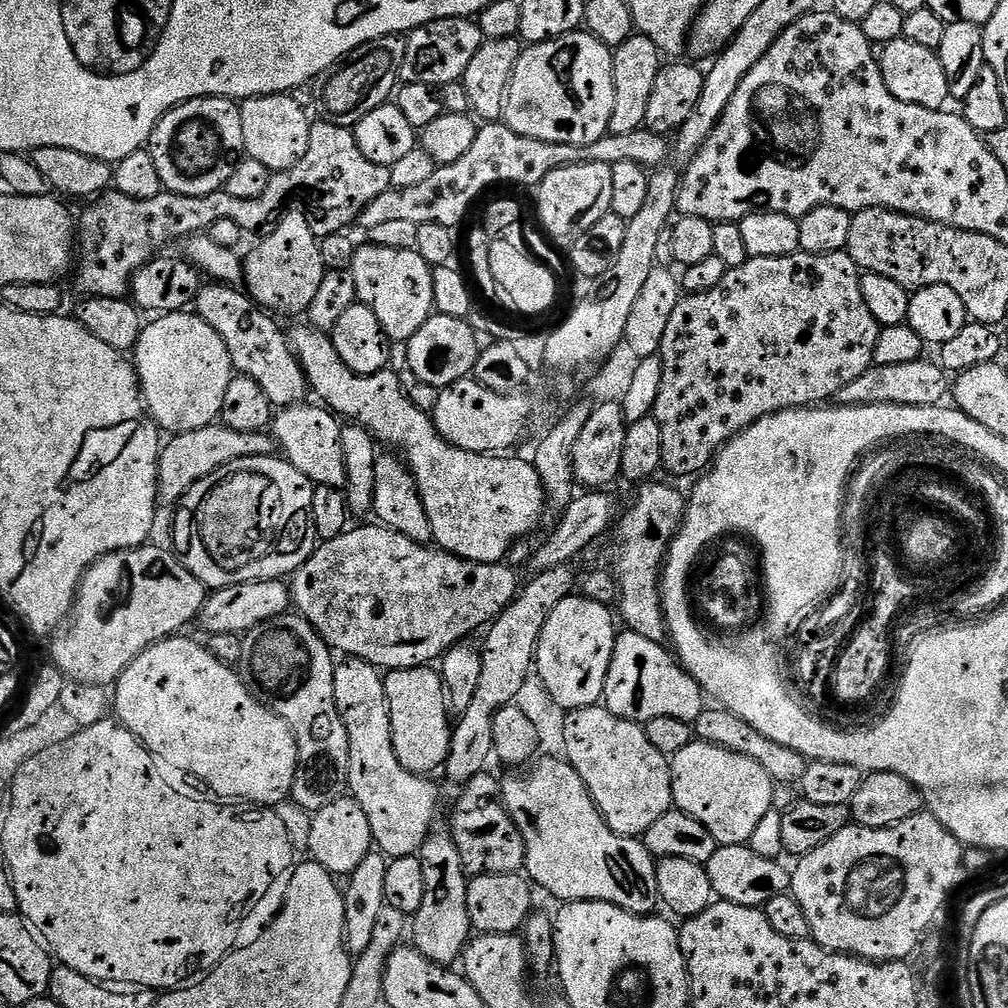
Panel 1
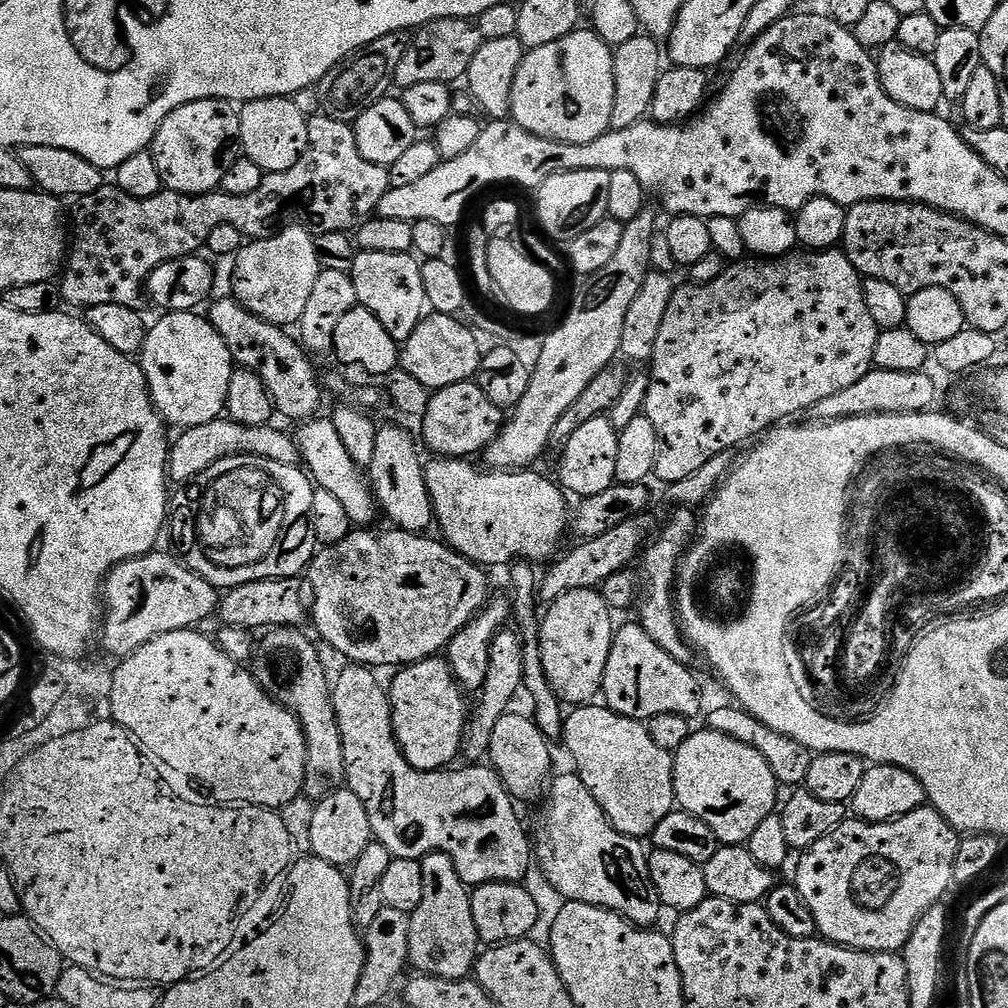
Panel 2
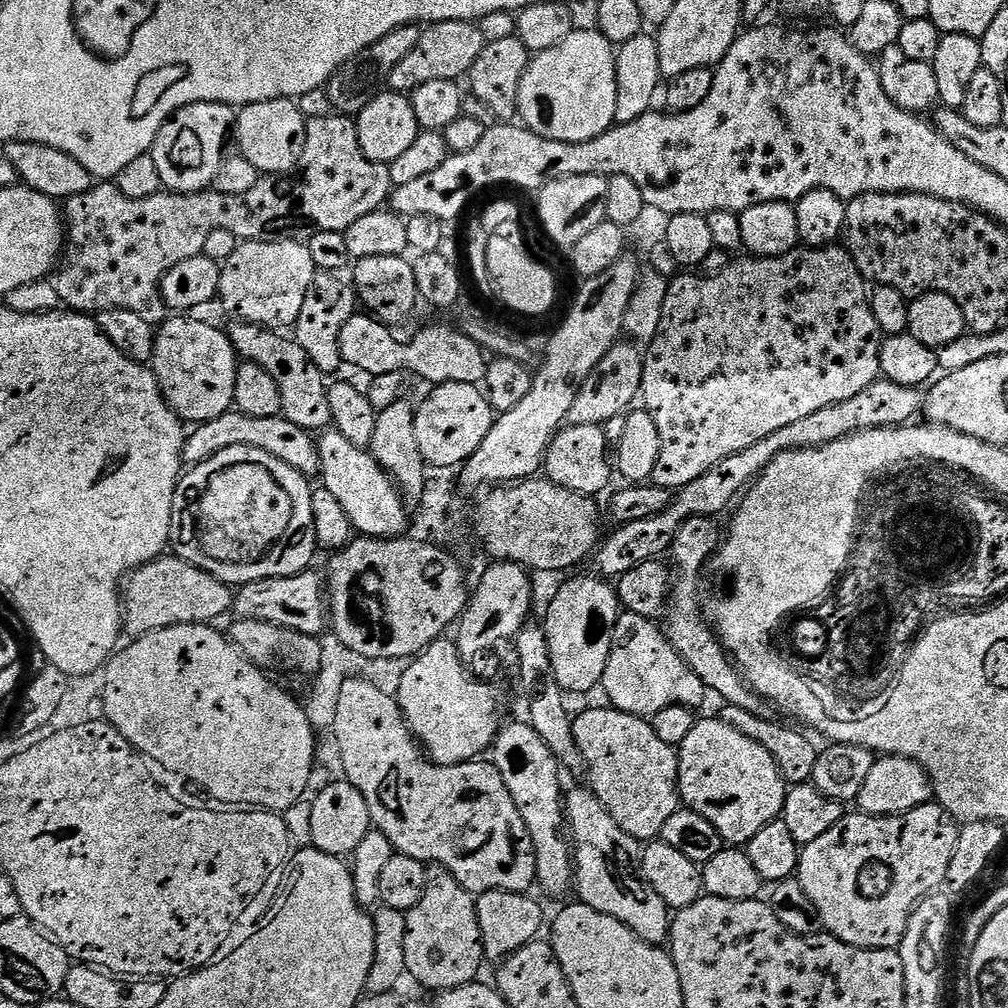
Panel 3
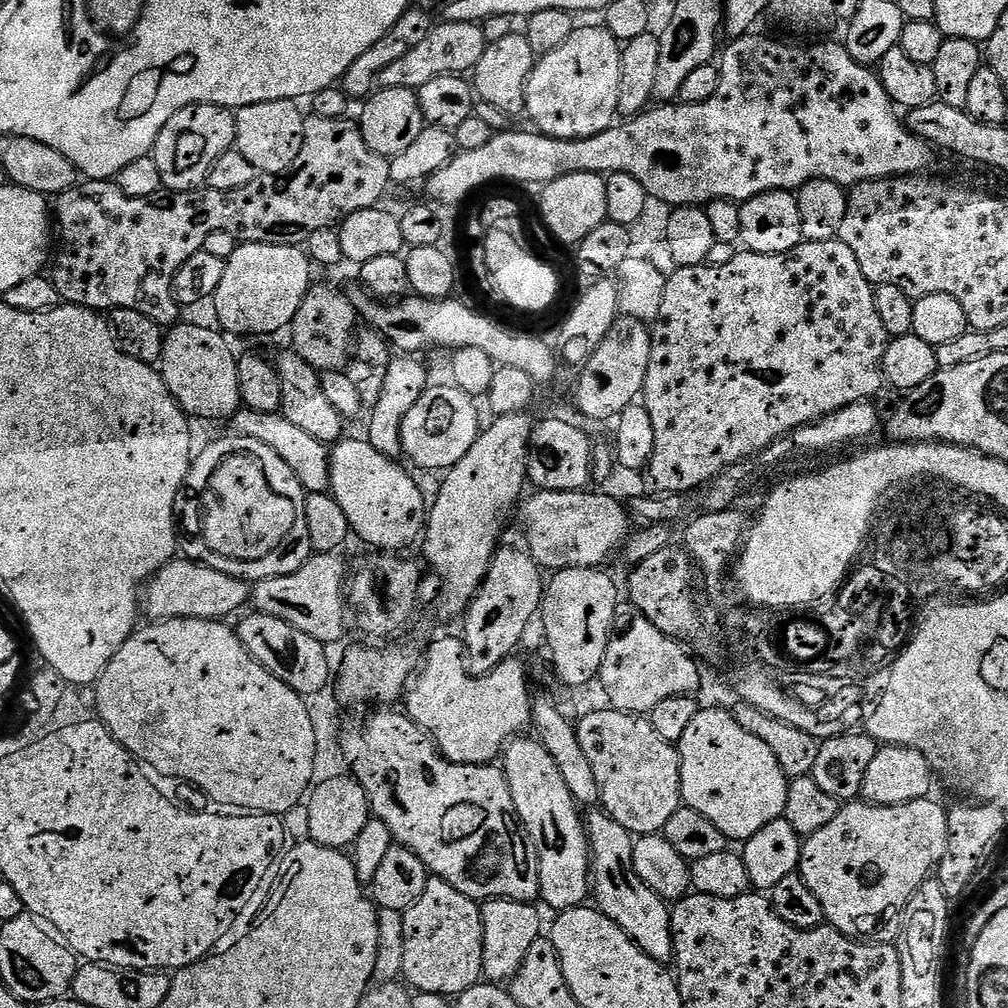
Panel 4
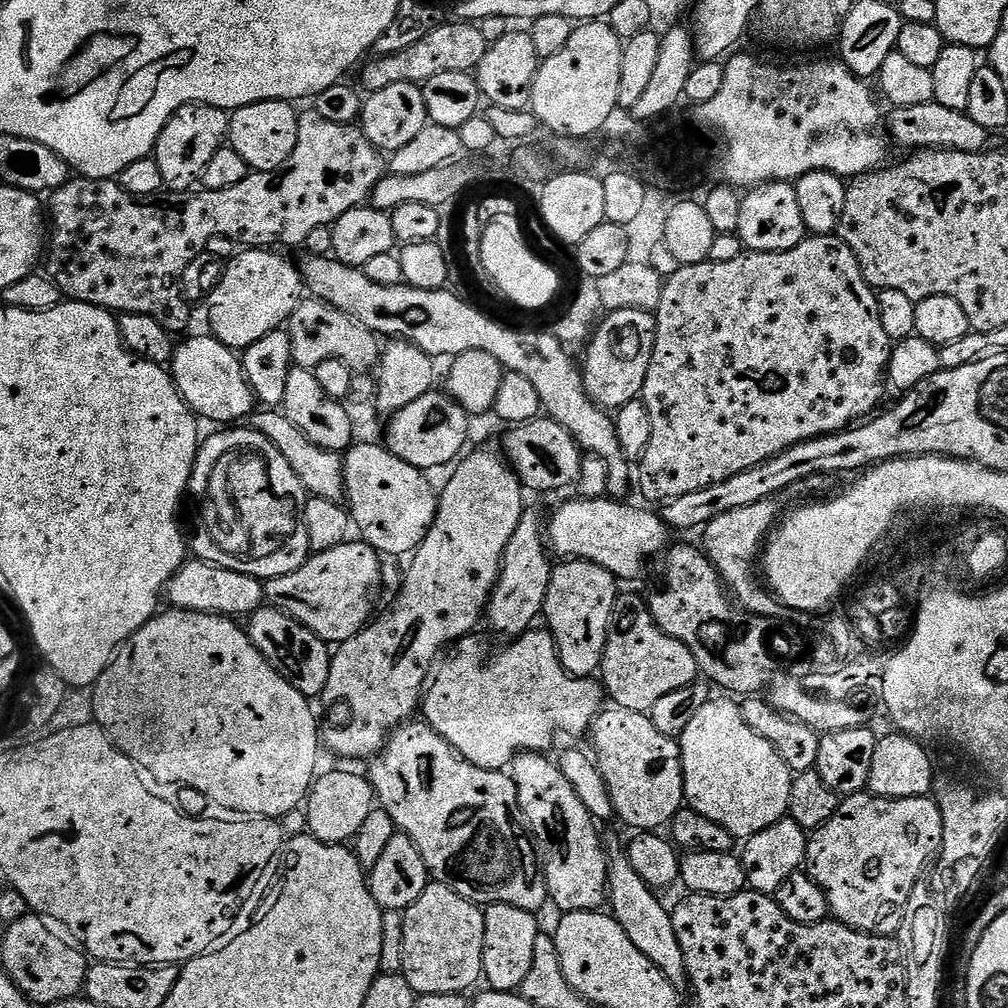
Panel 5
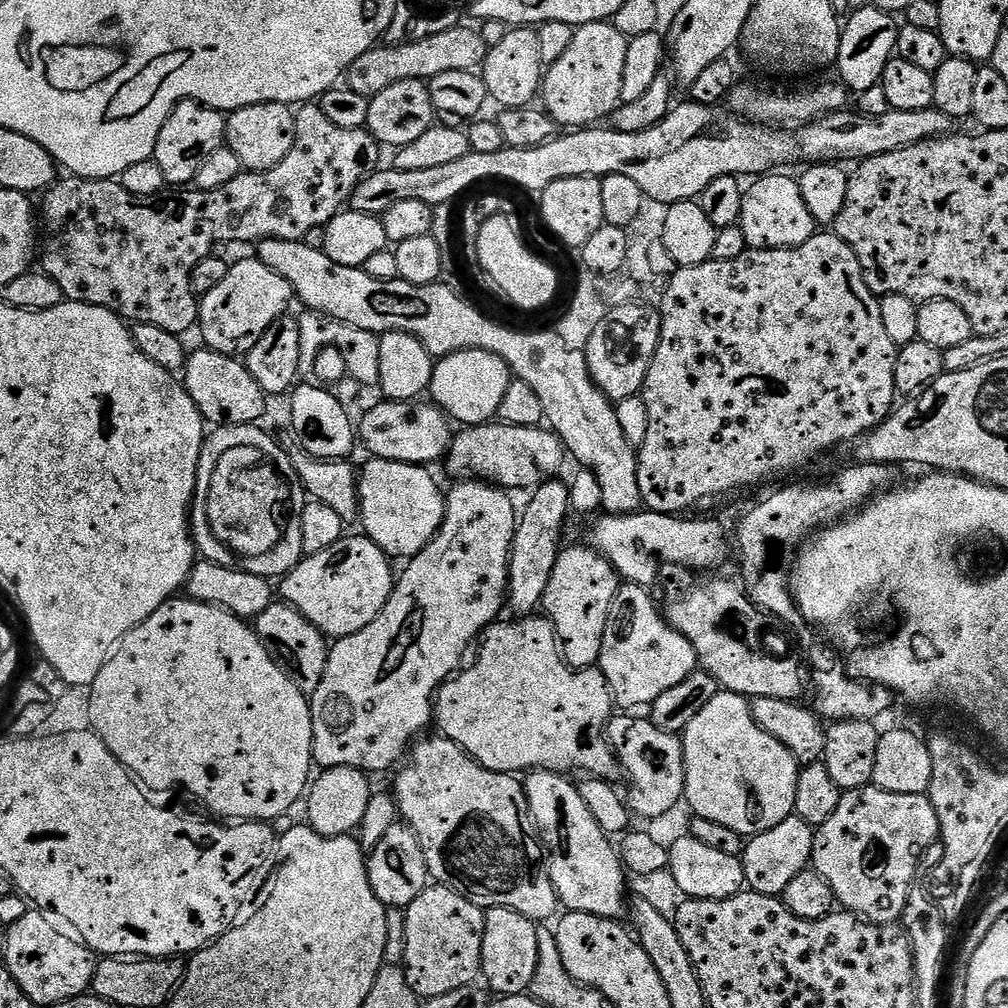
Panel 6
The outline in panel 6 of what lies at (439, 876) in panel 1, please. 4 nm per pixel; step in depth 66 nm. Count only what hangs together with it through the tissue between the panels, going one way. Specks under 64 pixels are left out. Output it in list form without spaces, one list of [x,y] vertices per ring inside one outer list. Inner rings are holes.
[[[445,884],[424,888],[406,909],[406,954],[403,970],[408,984],[420,998],[450,994],[450,990],[477,983],[482,958],[485,909]]]

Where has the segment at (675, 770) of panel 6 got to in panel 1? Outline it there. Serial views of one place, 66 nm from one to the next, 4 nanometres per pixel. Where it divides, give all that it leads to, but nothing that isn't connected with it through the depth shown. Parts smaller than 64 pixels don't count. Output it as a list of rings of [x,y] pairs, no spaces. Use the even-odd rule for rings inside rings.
[[[593,706],[591,708],[573,708],[567,713],[568,716],[564,720],[564,752],[568,755],[571,771],[578,774],[578,778],[582,778],[582,782],[586,786],[586,790],[590,794],[590,798],[596,804],[597,810],[602,814],[602,818],[606,822],[606,826],[610,826],[610,830],[619,836],[630,836],[633,838],[643,837],[646,830],[650,830],[650,826],[654,826],[654,822],[658,822],[658,818],[662,818],[662,814],[666,814],[673,807],[672,799],[672,769],[670,767],[669,757],[663,756],[658,750],[654,750],[654,746],[650,746],[650,738],[646,738],[643,727],[637,724],[635,720],[623,720],[618,718],[609,708],[603,706]]]

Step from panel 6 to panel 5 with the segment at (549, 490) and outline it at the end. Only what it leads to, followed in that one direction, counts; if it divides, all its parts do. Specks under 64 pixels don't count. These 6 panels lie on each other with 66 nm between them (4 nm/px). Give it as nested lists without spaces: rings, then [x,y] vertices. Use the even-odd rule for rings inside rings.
[[[532,506],[525,507],[518,522],[518,530],[514,530],[514,538],[510,538],[506,546],[504,558],[500,561],[500,577],[488,600],[486,613],[486,624],[488,620],[489,626],[500,636],[522,636],[535,625],[532,623],[536,619],[541,619],[554,567],[554,560],[546,543],[545,528],[545,513],[540,513]]]

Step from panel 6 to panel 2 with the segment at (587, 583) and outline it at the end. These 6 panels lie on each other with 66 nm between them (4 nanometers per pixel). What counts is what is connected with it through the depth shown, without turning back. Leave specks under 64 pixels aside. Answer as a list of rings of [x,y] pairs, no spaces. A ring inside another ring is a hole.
[[[579,588],[556,597],[547,605],[540,625],[540,653],[546,678],[568,706],[595,701],[604,687],[604,671],[614,635],[614,612],[595,588]]]

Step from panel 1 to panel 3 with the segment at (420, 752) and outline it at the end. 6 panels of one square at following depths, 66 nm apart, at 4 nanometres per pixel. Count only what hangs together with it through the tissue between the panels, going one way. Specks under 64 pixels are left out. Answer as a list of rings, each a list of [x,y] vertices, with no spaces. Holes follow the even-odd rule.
[[[446,639],[430,642],[415,657],[410,670],[403,675],[395,697],[404,721],[412,729],[413,737],[426,749],[432,763],[454,766],[483,757],[495,742],[502,719],[500,700],[493,685],[469,676],[460,661],[455,639]]]

